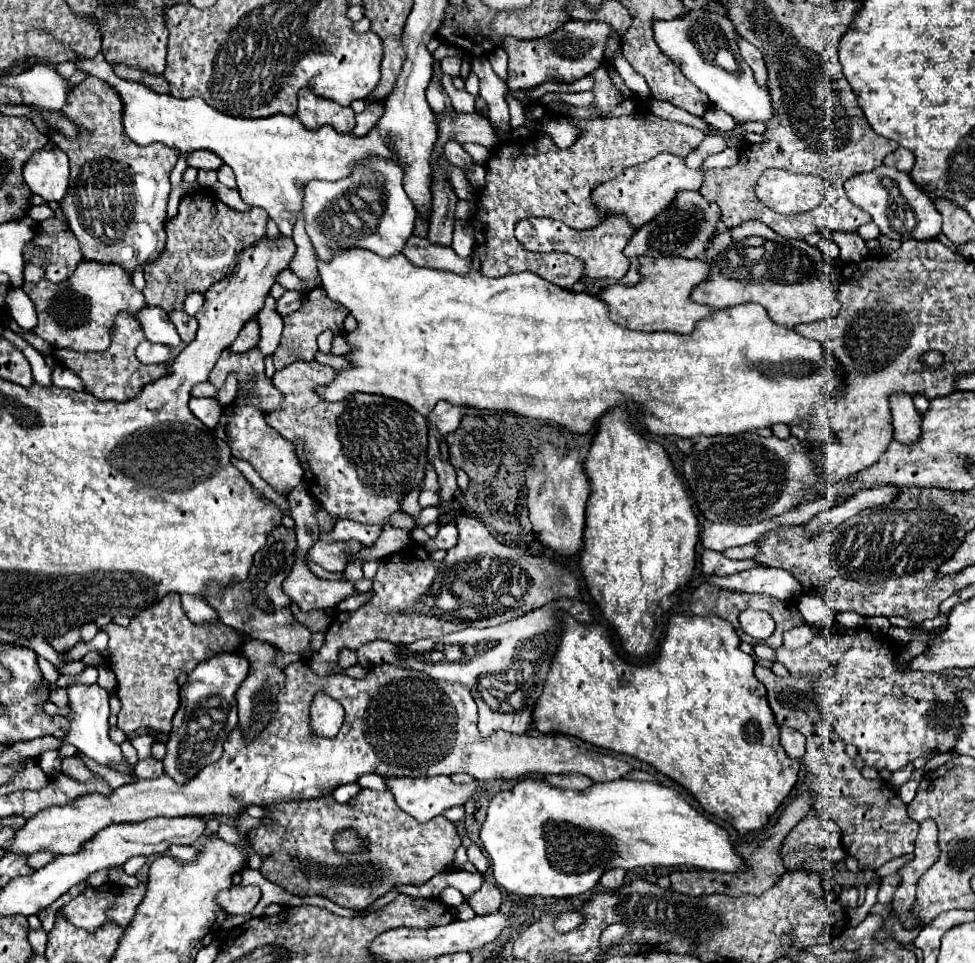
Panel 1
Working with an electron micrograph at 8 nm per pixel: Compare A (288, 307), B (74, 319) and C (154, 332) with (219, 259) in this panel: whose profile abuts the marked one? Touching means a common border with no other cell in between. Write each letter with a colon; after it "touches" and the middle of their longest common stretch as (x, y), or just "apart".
A: apart
B: touches (144, 298)
C: touches (158, 306)

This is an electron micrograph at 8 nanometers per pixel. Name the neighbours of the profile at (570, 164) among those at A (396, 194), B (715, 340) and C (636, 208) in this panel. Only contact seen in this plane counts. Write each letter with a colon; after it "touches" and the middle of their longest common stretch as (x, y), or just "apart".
A: apart
B: touches (517, 272)
C: touches (620, 173)

